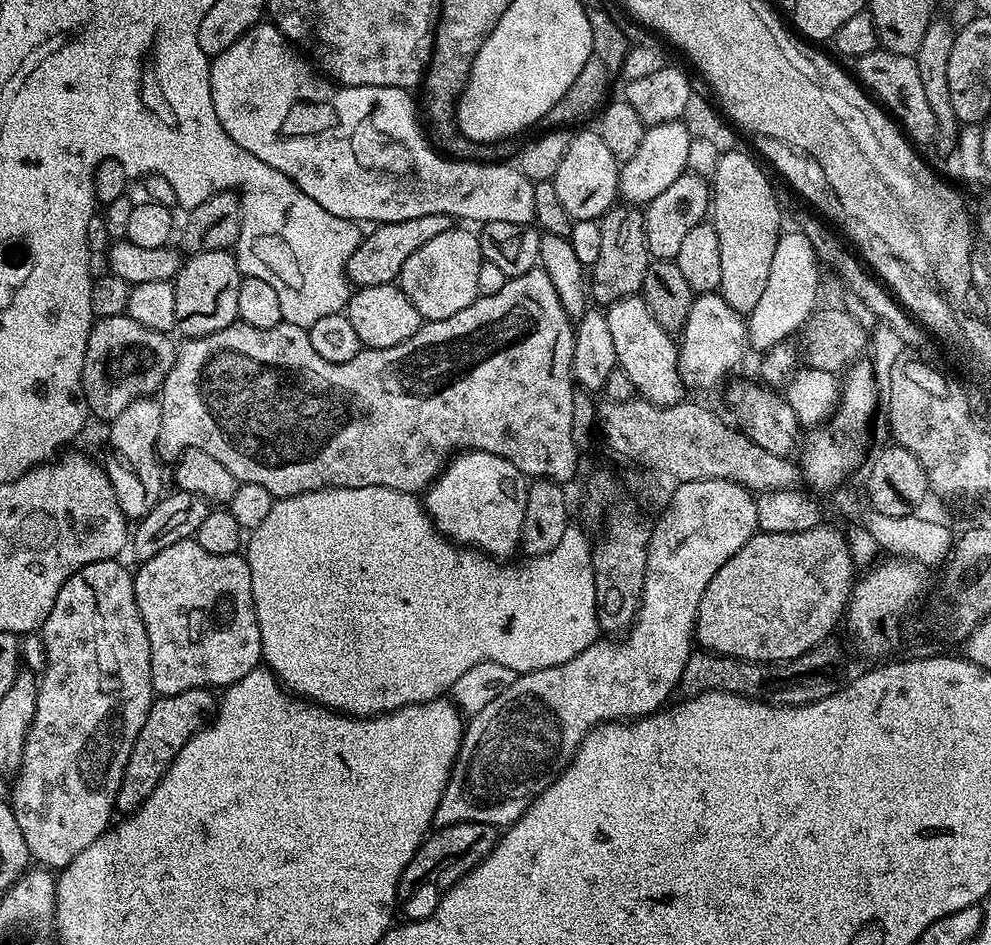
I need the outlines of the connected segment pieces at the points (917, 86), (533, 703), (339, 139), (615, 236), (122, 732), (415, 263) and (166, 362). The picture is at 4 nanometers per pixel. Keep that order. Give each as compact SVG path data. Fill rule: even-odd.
M877 50L855 57L854 64L856 64L855 75L859 83L895 117L908 140L920 145L926 143L927 140L937 139L934 112L930 110L930 102L926 102L926 89L922 86L922 74L918 74L918 66L913 57Z
M612 638L597 639L595 644L582 650L570 662L562 666L550 666L546 670L537 672L526 672L517 675L516 680L490 702L490 706L485 706L483 710L467 721L464 730L464 740L460 744L460 749L456 755L456 761L452 763L452 776L446 782L446 790L438 802L435 823L441 828L457 824L458 822L482 822L483 824L495 824L497 826L511 826L512 823L522 816L527 808L532 804L537 796L556 781L557 776L567 768L580 748L580 744L587 737L592 729L597 728L600 724L611 724L613 722L624 722L624 714L620 714L620 643Z
M261 22L246 30L234 46L211 57L210 63L210 94L214 98L214 114L218 114L224 133L242 146L242 150L250 150L254 158L262 158L266 166L274 166L274 170L286 174L286 178L310 194L322 210L330 210L330 214L338 218L353 222L373 220L371 223L376 226L406 222L426 214L442 214L460 222L476 220L477 225L486 222L532 224L535 221L536 184L527 180L519 167L513 165L511 168L501 162L445 158L434 147L433 141L424 137L418 104L412 101L413 93L409 89L337 86L331 79L318 74L317 69L271 22Z
M613 206L604 213L599 225L602 230L602 251L598 253L598 262L590 265L590 296L600 306L607 306L640 292L650 257L646 246L644 214L639 207Z
M119 559L103 560L94 562L90 566L82 566L69 578L58 590L58 598L54 598L54 610L44 619L42 635L44 635L44 656L48 661L44 664L44 676L39 677L38 683L38 706L34 710L34 720L30 730L26 734L26 746L22 754L20 769L16 771L12 784L12 796L10 803L14 818L18 818L18 826L22 829L22 838L26 838L29 857L37 865L49 870L59 870L65 868L90 842L94 842L108 831L110 821L114 816L116 806L116 795L122 786L122 774L126 770L126 762L130 758L130 750L134 750L134 738L138 738L138 730L142 730L142 722L146 722L146 714L150 710L154 693L152 691L152 675L150 674L150 638L146 638L146 626L140 617L138 602L134 594L134 579L131 571L120 565Z
M453 226L446 234L437 234L419 250L414 250L406 258L398 277L398 286L414 302L414 310L425 320L441 320L466 310L480 295L478 282L482 279L480 264L480 237L475 231L467 232L467 227Z
M126 314L99 317L93 323L86 342L86 358L80 375L89 413L95 419L97 416L104 422L111 422L141 394L151 393L163 384L176 361L177 345L172 344L172 338L134 322Z

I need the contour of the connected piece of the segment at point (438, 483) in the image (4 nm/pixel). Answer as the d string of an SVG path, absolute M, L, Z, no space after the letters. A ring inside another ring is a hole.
M466 451L452 457L433 484L422 496L425 512L432 525L454 544L471 546L493 558L503 557L503 552L516 552L520 542L522 518L526 514L526 494L530 480L506 458L489 452Z

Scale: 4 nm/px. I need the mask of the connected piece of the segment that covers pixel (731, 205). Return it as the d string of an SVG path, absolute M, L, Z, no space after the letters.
M721 151L716 171L710 177L710 223L718 234L718 250L722 253L722 282L718 295L741 314L752 312L762 299L769 281L770 262L782 233L782 207L777 200L777 189L772 189L771 182L760 169L761 161L753 156Z

